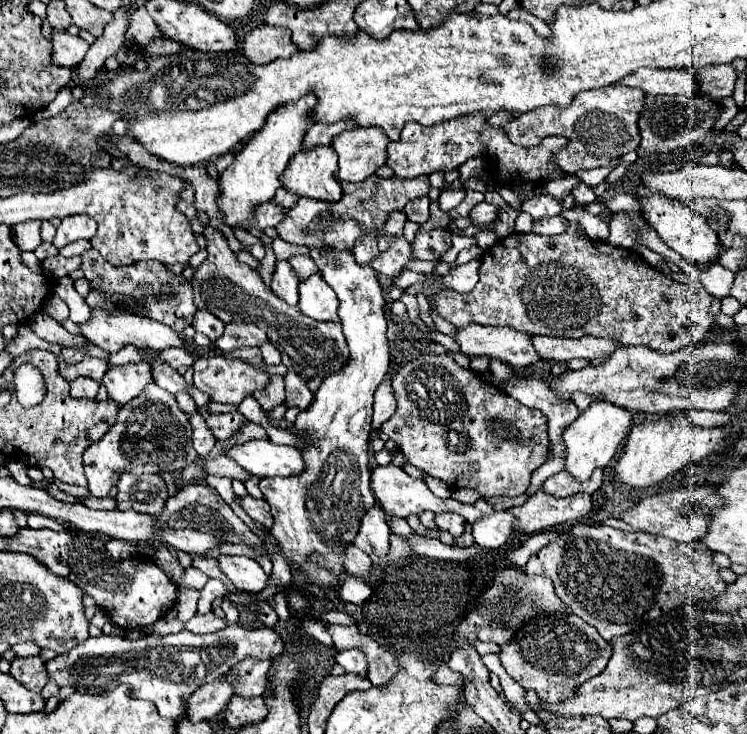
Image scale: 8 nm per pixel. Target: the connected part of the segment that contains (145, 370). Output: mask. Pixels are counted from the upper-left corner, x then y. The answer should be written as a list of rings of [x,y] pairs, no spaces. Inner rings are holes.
[[[130,363],[130,365],[110,365],[104,375],[104,385],[108,389],[110,399],[118,405],[126,405],[134,397],[138,397],[148,383],[152,383],[152,373],[146,363]]]

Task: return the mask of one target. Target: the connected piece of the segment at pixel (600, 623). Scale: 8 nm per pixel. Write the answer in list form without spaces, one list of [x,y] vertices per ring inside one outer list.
[[[574,525],[554,543],[534,553],[524,571],[530,577],[544,575],[552,579],[554,591],[566,609],[582,617],[588,625],[596,627],[606,641],[612,641],[612,637],[634,631],[644,621],[656,619],[680,605],[698,605],[702,601],[714,601],[720,597],[726,591],[726,583],[722,581],[718,569],[720,567],[714,561],[712,551],[700,541],[678,543],[668,541],[668,537],[652,537],[648,533],[626,533],[600,525]]]

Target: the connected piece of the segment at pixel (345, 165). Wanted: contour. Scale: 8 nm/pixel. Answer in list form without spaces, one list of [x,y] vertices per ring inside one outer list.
[[[352,129],[332,137],[332,149],[338,155],[338,181],[360,183],[374,175],[386,161],[388,137],[380,129]]]

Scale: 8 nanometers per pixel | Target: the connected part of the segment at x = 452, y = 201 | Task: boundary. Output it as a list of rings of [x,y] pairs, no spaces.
[[[444,189],[444,191],[440,193],[440,197],[438,197],[438,201],[440,201],[440,209],[444,209],[444,211],[452,211],[462,199],[464,199],[464,189],[460,189],[460,191]]]

